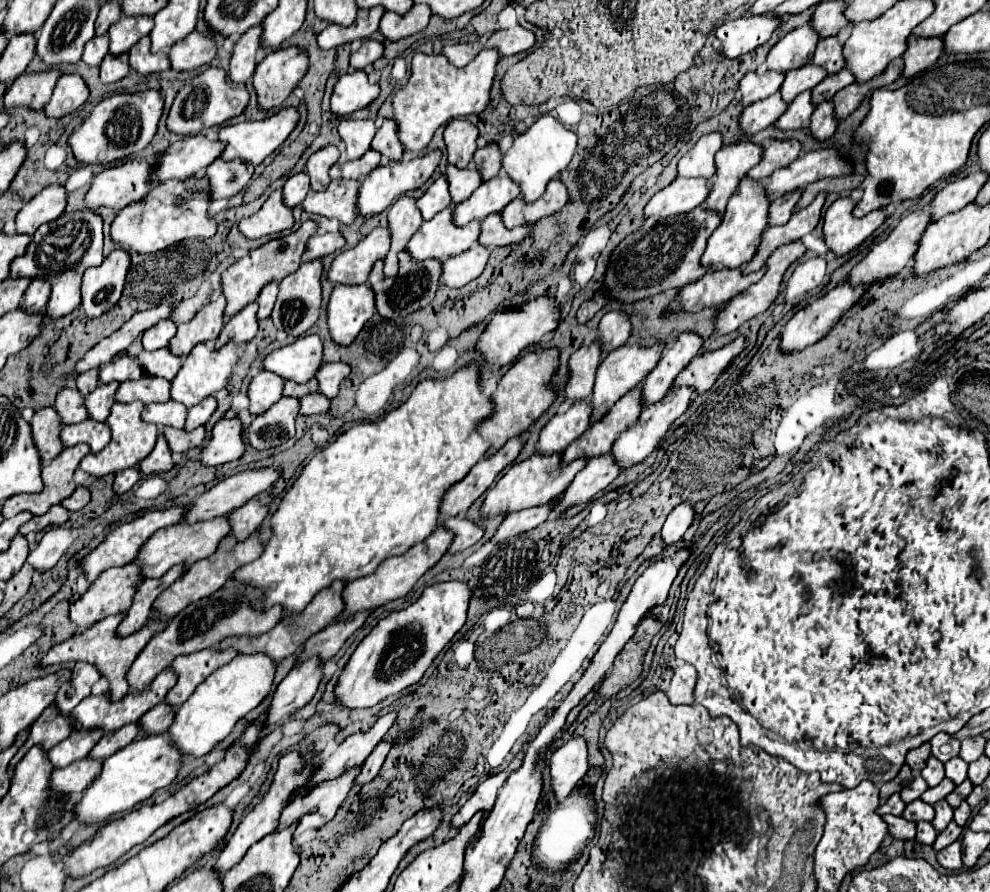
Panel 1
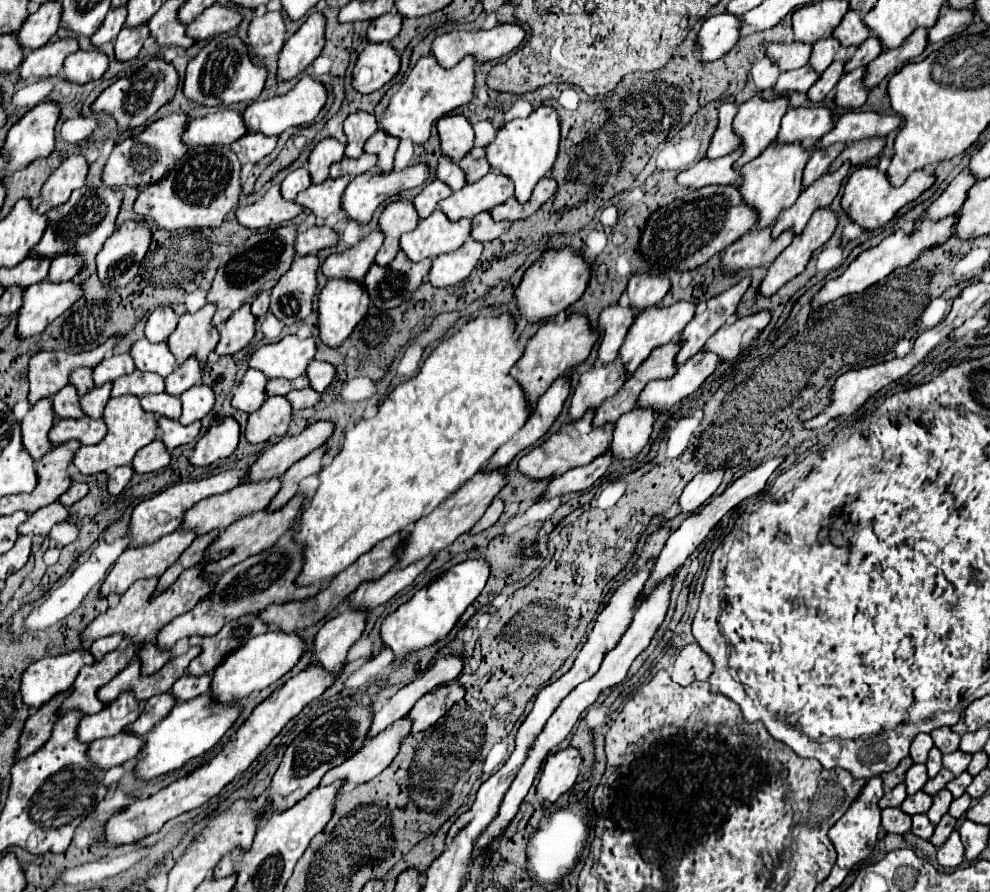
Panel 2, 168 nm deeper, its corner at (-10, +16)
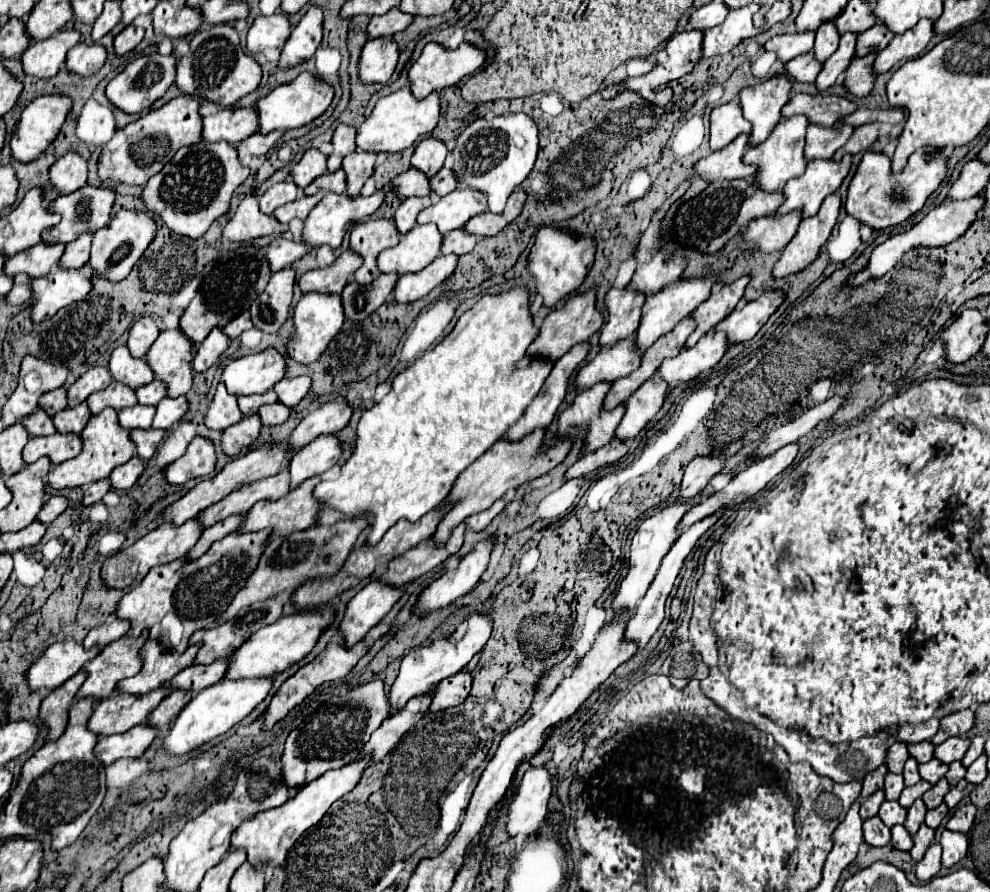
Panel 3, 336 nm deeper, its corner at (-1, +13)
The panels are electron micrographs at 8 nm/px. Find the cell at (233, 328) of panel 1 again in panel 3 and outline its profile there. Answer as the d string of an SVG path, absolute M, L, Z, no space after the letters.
M215 327L215 331L209 333L209 337L197 347L195 359L193 359L193 369L195 371L207 371L219 357L221 353L229 347L231 339L223 333L221 327Z

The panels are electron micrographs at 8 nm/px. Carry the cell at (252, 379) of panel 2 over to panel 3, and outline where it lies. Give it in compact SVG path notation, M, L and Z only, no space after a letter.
M225 383L217 385L217 393L209 405L209 411L205 415L205 425L209 429L227 429L229 425L237 423L243 413L237 405L237 397L233 393L227 391L227 387L223 387Z

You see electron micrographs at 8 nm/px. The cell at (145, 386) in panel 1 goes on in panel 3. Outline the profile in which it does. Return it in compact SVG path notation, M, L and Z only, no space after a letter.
M113 381L107 389L101 389L101 391L95 391L89 399L89 409L93 415L101 413L105 407L113 407L113 409L123 409L123 407L131 407L131 405L137 405L137 395L135 395L135 389L127 387L125 383L117 383Z

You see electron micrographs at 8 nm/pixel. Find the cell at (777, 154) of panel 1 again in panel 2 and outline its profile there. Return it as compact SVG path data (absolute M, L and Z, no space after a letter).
M798 106L790 108L782 118L782 128L778 134L778 142L794 142L794 140L818 140L826 132L832 130L836 122L830 108L824 106Z

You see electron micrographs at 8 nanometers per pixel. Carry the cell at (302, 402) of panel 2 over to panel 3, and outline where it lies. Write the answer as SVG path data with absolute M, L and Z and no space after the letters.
M277 401L277 403L271 403L271 405L263 405L257 413L261 415L263 425L279 425L291 415L291 411L293 411L291 407Z

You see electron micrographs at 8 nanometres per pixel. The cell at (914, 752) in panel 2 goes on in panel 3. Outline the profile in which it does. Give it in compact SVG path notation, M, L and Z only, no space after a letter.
M899 741L899 743L895 743L895 745L889 747L889 753L887 753L887 767L889 767L891 773L901 773L907 759L909 759L907 743Z

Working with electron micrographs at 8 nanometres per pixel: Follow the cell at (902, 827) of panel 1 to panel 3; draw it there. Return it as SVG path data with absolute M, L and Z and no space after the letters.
M879 817L865 819L863 835L865 835L865 843L869 843L873 847L883 847L891 841L891 829Z

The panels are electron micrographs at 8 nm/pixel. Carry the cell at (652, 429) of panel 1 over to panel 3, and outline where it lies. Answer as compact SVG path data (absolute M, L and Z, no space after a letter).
M709 331L707 337L699 339L695 347L683 349L673 359L665 359L663 365L655 371L655 375L661 377L669 389L673 389L677 383L691 381L703 371L717 365L719 359L725 355L725 351L727 351L725 335L717 331Z

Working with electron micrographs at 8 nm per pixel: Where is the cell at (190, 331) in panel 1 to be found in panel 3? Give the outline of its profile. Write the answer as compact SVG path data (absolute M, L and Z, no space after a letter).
M179 327L161 331L157 341L151 345L147 361L155 371L155 377L167 383L169 397L185 395L191 389L193 357L195 347Z

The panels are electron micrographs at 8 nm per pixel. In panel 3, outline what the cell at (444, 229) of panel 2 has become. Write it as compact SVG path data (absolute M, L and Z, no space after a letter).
M435 223L415 225L409 233L401 235L401 241L395 247L385 249L379 259L377 267L381 273L415 273L427 267L441 255L443 235L435 227Z

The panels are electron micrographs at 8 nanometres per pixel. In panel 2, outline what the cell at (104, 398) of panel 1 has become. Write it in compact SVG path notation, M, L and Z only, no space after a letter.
M104 384L100 388L92 388L92 392L88 392L82 400L80 400L80 408L86 416L90 418L102 418L102 412L104 412L104 404L108 402L110 398L110 388L112 384Z

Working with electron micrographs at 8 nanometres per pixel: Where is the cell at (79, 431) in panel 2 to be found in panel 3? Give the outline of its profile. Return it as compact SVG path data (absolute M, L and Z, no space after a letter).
M55 433L31 437L25 445L23 459L25 463L35 463L39 457L49 457L51 463L63 463L83 449L83 441L77 433Z

